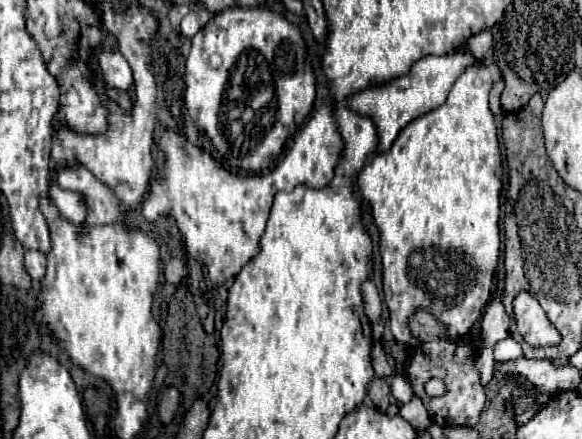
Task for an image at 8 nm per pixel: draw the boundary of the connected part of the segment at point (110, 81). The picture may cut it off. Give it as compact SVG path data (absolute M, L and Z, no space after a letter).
M104 48L98 54L98 64L104 74L104 82L108 88L116 90L130 90L132 86L132 70L126 62L126 58L118 50Z

